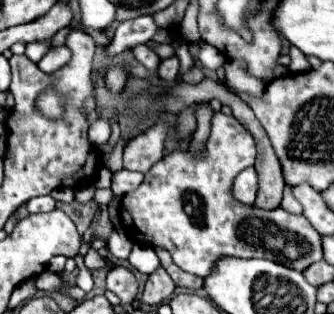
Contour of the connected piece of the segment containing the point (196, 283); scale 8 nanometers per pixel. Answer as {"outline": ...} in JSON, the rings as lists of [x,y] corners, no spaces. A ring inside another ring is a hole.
{"outline":[[[156,250],[156,254],[160,256],[162,268],[170,274],[170,278],[176,282],[176,286],[190,288],[190,290],[198,290],[198,288],[202,288],[202,278],[192,276],[192,274],[188,274],[188,272],[184,272],[184,270],[180,270],[180,268],[172,262],[172,258],[170,258],[170,254],[168,254],[166,250]]]}

